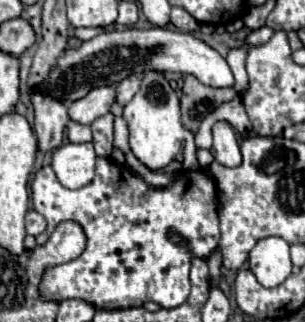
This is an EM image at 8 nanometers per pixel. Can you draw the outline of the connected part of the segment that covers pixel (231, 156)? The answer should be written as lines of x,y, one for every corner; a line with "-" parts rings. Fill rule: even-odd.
219,120
213,126
211,154
223,166
239,166
241,164
243,156
241,156
241,150
239,150
237,134
235,134
233,126
229,122
225,122
225,120

